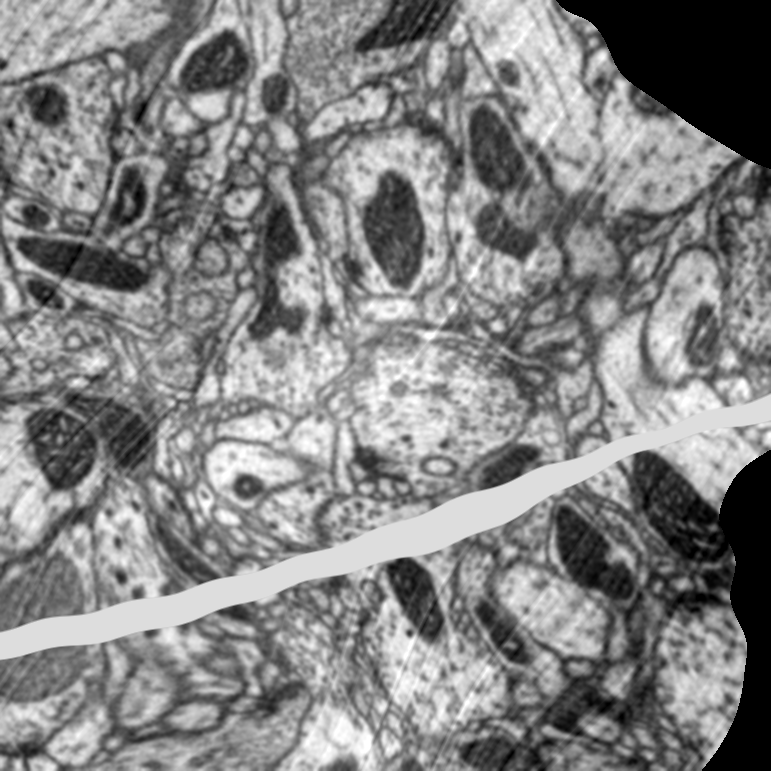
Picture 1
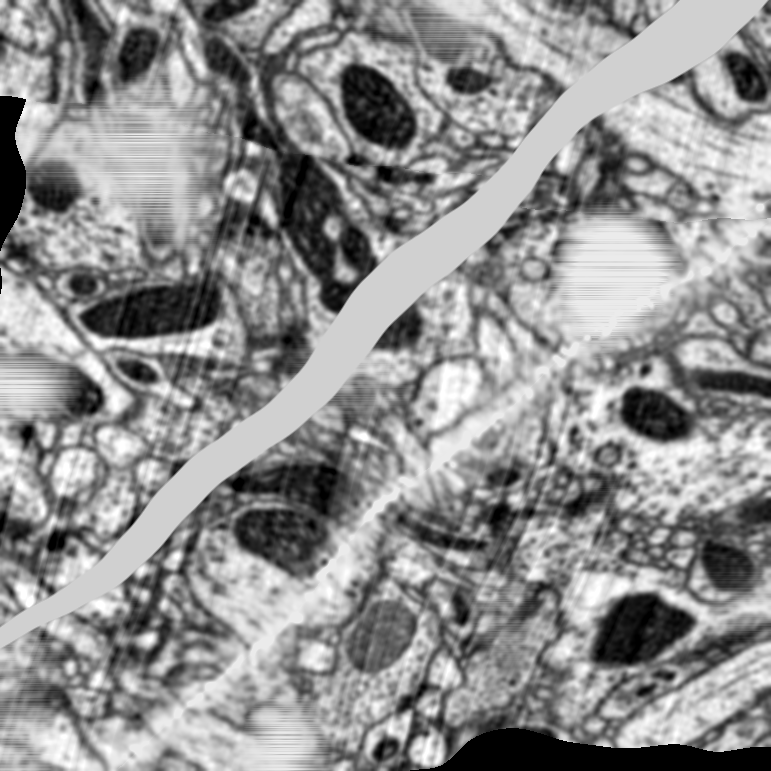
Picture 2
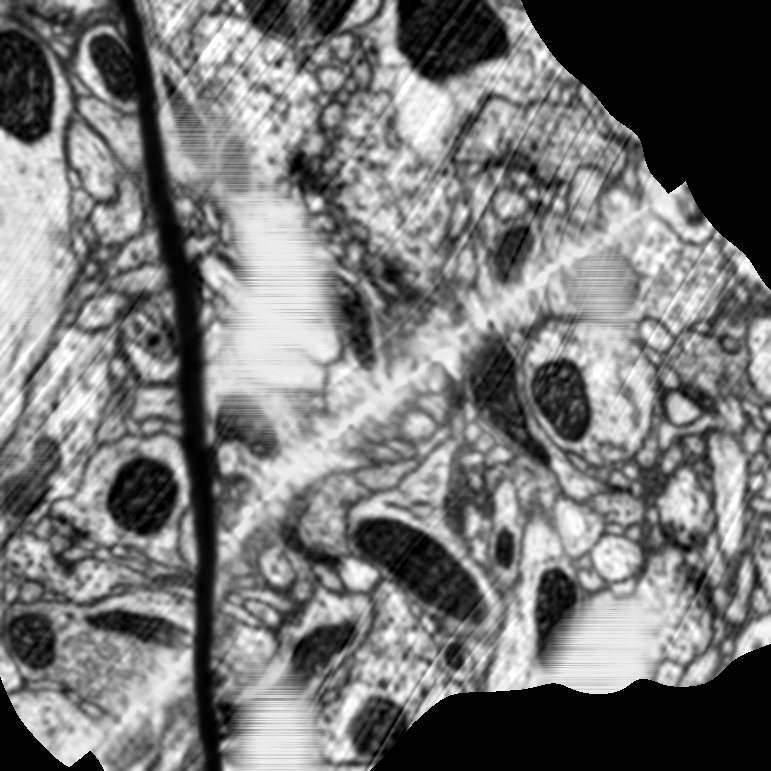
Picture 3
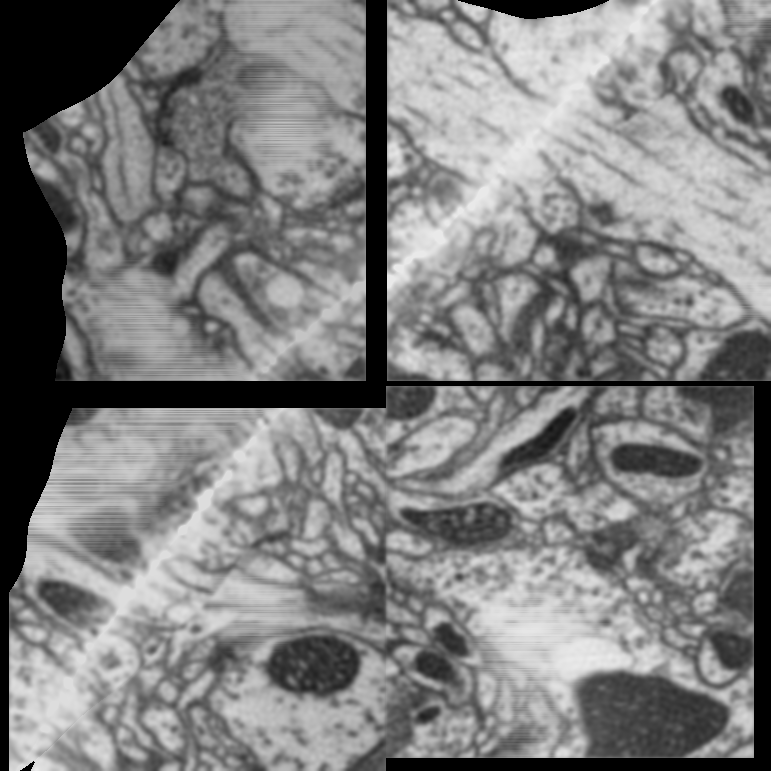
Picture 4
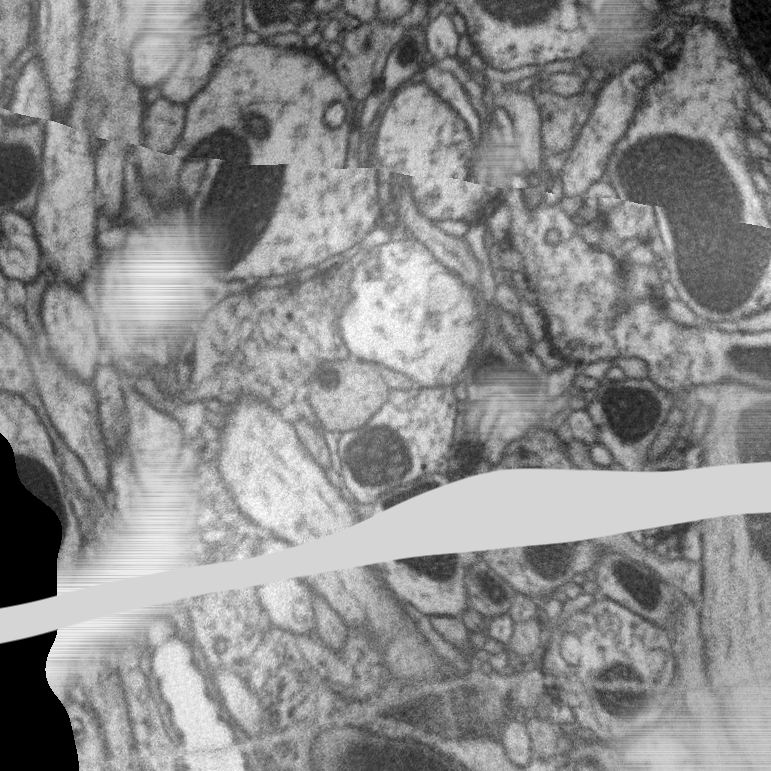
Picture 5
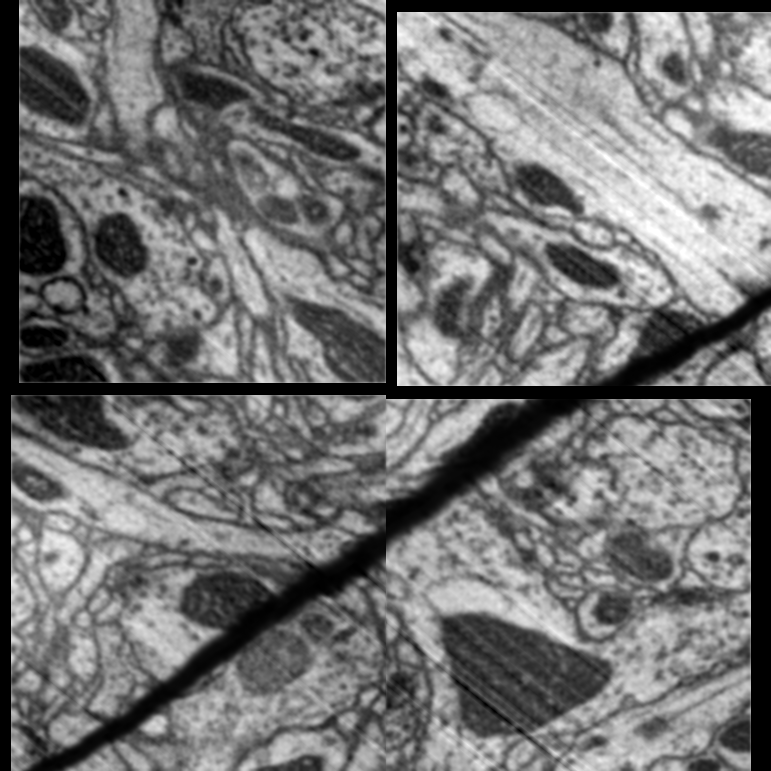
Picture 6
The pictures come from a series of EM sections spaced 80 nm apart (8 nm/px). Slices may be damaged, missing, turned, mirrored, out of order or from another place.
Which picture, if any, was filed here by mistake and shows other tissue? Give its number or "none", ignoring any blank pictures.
5

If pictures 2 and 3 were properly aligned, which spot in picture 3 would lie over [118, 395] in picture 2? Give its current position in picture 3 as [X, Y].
[535, 563]

